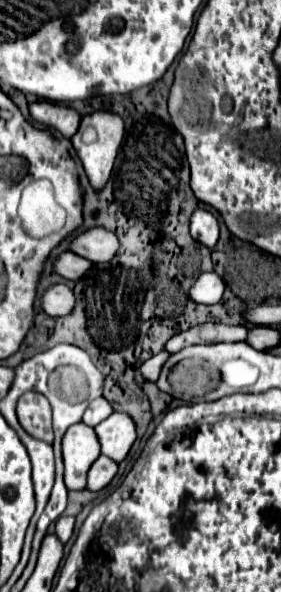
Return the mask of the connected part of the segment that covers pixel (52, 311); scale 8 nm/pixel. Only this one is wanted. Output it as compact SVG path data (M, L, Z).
M52 284L42 294L40 306L48 316L66 316L74 308L74 294L66 284Z

